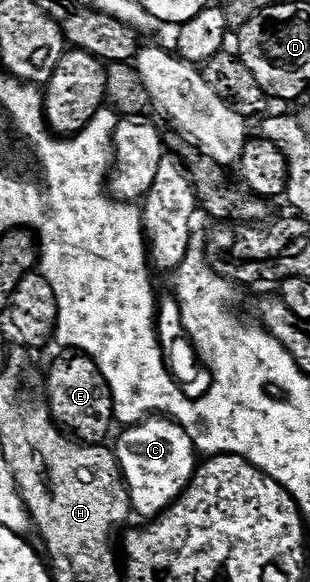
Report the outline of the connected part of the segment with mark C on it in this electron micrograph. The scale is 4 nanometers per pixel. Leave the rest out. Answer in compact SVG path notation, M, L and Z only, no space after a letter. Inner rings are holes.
M147 417L140 423L129 424L123 431L126 432L112 450L130 494L130 506L135 516L143 515L143 520L153 521L181 497L194 476L194 442L179 423L165 417Z

